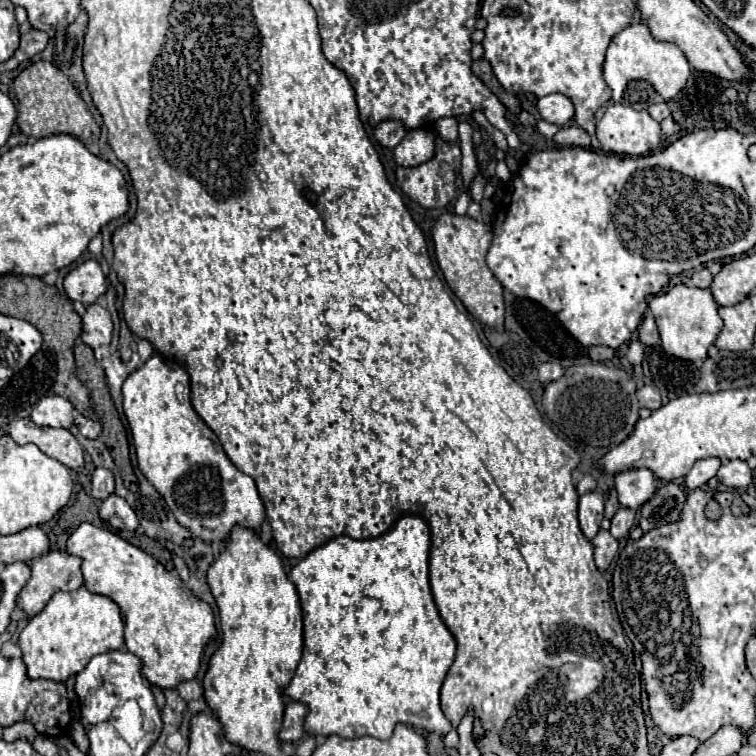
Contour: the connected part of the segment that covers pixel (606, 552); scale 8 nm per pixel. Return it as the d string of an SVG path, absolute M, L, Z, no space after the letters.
M604 529L598 531L598 535L592 539L594 545L594 559L596 559L596 567L600 571L606 571L608 565L612 563L612 559L618 553L618 541Z

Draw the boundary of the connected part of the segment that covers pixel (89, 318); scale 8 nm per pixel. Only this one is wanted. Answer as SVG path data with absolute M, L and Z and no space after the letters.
M98 303L88 305L86 313L82 315L82 341L92 349L102 345L110 345L112 339L112 319L108 309L100 307Z

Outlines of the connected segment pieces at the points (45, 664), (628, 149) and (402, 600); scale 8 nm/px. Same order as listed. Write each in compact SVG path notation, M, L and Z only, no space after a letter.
M80 587L76 591L68 591L68 593L58 591L48 601L48 605L42 609L42 613L38 613L34 619L28 621L28 625L20 633L18 645L22 649L22 659L26 663L30 679L66 681L70 675L78 675L94 655L100 655L106 651L116 651L116 649L124 647L124 621L122 621L118 605L104 595L90 593L84 587Z
M614 103L604 111L602 119L596 123L596 139L600 141L604 153L646 155L648 151L654 151L660 145L660 123L654 121L648 111L634 111L628 105Z
M412 513L412 515L402 515L392 527L390 531L386 531L380 537L372 537L372 539L352 539L348 535L340 535L330 539L328 543L320 545L318 549L310 551L288 575L288 579L296 585L298 597L300 599L300 607L304 613L304 653L302 659L296 667L296 673L288 685L288 689L284 689L284 693L300 703L306 703L310 713L306 717L306 733L310 735L340 735L346 739L356 739L356 737L376 737L376 739L390 739L396 723L404 723L404 725L412 725L412 727L422 727L426 731L436 731L440 735L446 735L448 731L452 731L452 723L444 717L442 709L440 709L440 701L438 701L438 691L442 687L442 681L454 661L454 653L456 653L456 639L450 633L450 629L444 625L436 603L432 599L432 591L430 591L430 583L426 583L426 575L428 575L428 561L426 561L426 551L430 551L430 527L426 523L426 519L422 519L420 515Z

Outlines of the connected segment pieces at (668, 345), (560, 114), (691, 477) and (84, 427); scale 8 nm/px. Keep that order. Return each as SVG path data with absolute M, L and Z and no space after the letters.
M684 283L670 287L664 293L658 293L648 303L662 337L662 347L666 353L686 361L704 361L708 357L708 349L712 341L718 337L722 329L722 319L718 315L718 305L710 293L710 289L698 289Z
M554 93L538 99L538 111L542 119L554 123L554 125L566 125L574 117L574 105L568 97Z
M708 457L708 459L700 459L690 473L686 475L686 487L688 489L696 489L696 487L704 487L708 483L708 479L712 479L716 475L720 467L720 459L716 457Z
M78 415L78 417L74 419L74 423L78 425L80 433L82 433L84 437L88 437L88 439L96 439L96 437L100 435L100 431L102 431L100 421L96 421L96 419L88 419L88 417L84 417L84 415Z

